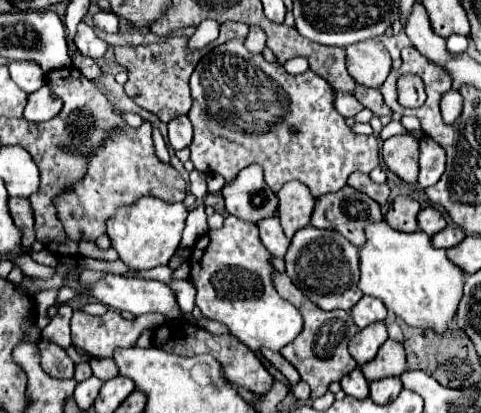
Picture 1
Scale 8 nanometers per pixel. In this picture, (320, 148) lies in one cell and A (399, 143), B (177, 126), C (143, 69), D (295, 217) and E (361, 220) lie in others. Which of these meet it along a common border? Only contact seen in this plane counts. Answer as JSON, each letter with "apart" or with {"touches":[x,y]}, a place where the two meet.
{"A":{"touches":[378,153]},"B":{"touches":[192,129]},"C":{"touches":[196,66]},"D":{"touches":[302,183]},"E":{"touches":[331,191]}}

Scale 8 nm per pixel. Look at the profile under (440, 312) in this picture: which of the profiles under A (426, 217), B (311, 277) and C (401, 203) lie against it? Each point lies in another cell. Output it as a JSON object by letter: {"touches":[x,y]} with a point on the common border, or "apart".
{"A":{"touches":[424,233]},"B":{"touches":[359,273]},"C":{"touches":[397,229]}}

